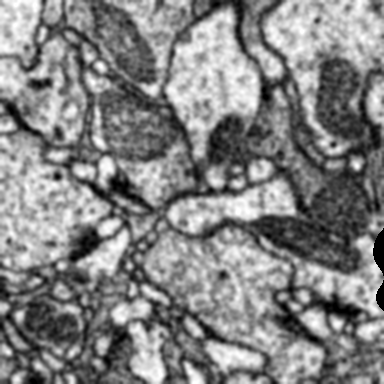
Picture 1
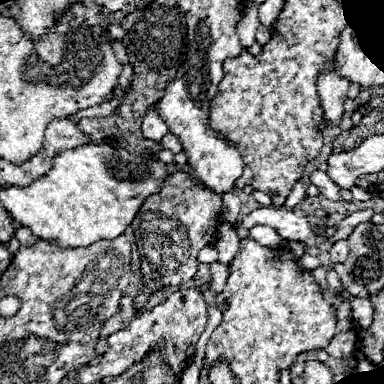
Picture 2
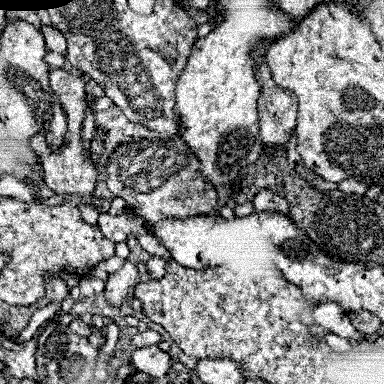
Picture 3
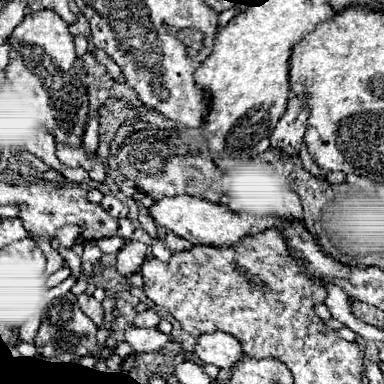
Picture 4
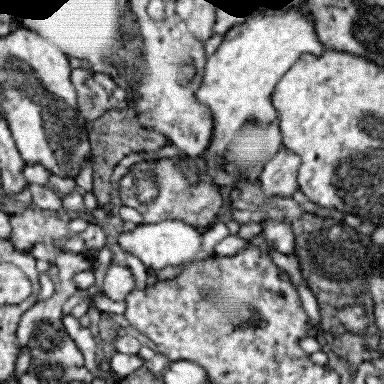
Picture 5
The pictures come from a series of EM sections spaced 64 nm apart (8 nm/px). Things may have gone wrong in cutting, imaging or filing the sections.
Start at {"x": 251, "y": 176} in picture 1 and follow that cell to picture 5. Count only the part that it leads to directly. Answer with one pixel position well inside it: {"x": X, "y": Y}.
{"x": 278, "y": 235}

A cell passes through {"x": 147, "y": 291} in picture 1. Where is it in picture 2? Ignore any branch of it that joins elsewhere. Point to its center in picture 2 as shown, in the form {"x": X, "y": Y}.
{"x": 295, "y": 197}

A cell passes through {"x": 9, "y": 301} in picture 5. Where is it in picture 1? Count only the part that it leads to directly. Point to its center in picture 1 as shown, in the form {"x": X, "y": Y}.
{"x": 36, "y": 213}

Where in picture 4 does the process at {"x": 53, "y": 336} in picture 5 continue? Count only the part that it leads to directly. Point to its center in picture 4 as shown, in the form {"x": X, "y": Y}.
{"x": 66, "y": 334}

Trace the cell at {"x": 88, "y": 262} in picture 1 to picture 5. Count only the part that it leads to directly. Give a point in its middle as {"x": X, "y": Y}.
{"x": 118, "y": 282}

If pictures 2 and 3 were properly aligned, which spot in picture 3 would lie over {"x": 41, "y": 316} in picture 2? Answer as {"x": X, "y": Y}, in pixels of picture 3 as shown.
{"x": 122, "y": 27}

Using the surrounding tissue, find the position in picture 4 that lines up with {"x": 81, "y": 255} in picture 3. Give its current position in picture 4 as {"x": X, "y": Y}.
{"x": 91, "y": 230}

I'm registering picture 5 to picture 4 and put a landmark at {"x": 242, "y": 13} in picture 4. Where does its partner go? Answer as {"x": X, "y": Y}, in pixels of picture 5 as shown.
{"x": 230, "y": 39}

